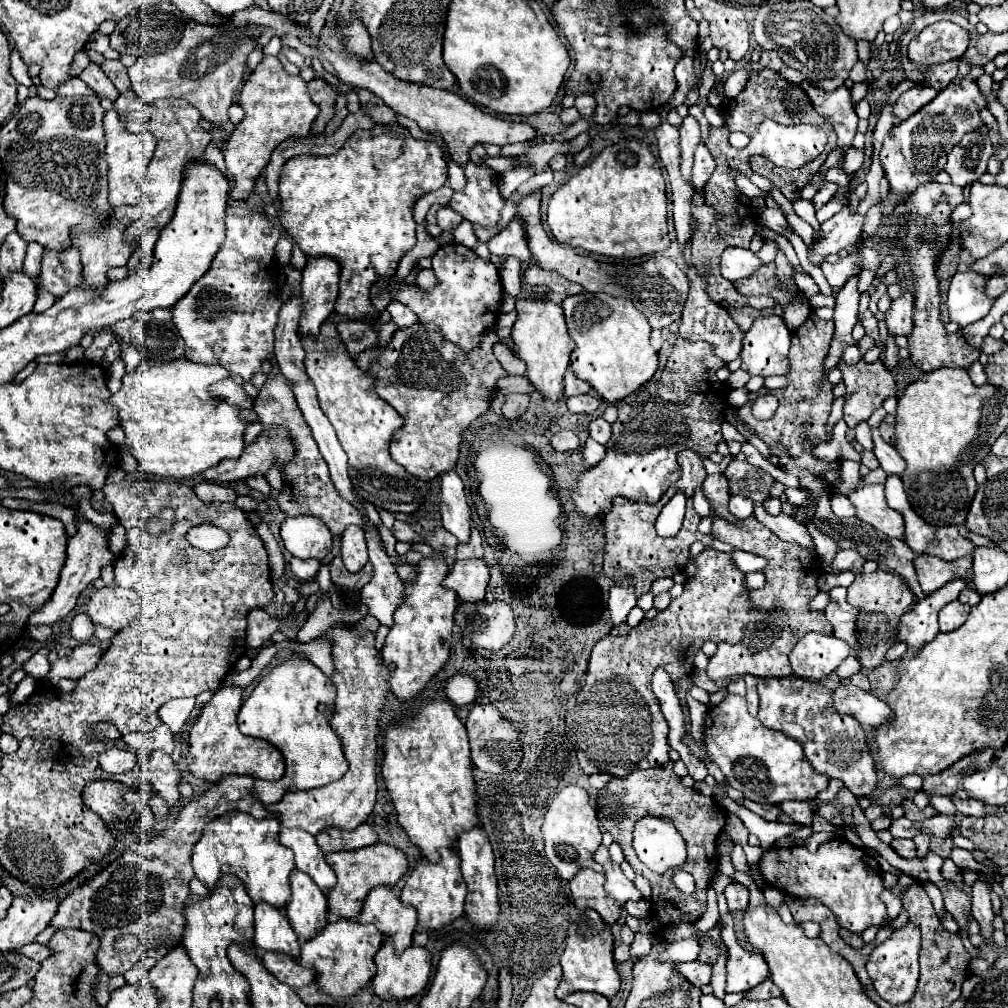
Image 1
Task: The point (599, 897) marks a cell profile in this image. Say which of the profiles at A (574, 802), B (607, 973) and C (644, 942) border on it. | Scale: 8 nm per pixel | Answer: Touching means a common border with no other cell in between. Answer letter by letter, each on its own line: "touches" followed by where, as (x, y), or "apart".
A: touches (586, 867)
B: touches (598, 913)
C: apart

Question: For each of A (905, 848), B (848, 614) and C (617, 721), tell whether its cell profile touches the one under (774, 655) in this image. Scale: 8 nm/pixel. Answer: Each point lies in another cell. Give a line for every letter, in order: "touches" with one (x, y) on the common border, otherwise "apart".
A: apart
B: touches (828, 621)
C: touches (738, 642)

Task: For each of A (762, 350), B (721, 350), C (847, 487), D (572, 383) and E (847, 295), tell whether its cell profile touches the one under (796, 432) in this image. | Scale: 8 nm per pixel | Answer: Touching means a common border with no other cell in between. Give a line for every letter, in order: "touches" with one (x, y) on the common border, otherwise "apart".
A: touches (787, 354)
B: apart
C: touches (841, 475)
D: apart
E: touches (829, 347)

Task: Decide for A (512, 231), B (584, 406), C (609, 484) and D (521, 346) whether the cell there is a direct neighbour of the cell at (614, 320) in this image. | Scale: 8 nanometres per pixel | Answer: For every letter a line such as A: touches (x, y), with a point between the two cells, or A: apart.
A: apart
B: touches (598, 396)
C: touches (633, 391)
D: touches (568, 335)

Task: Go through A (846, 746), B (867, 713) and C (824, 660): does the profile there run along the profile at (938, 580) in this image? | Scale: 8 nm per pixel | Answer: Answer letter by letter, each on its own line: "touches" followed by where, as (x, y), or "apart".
A: apart
B: apart
C: apart

